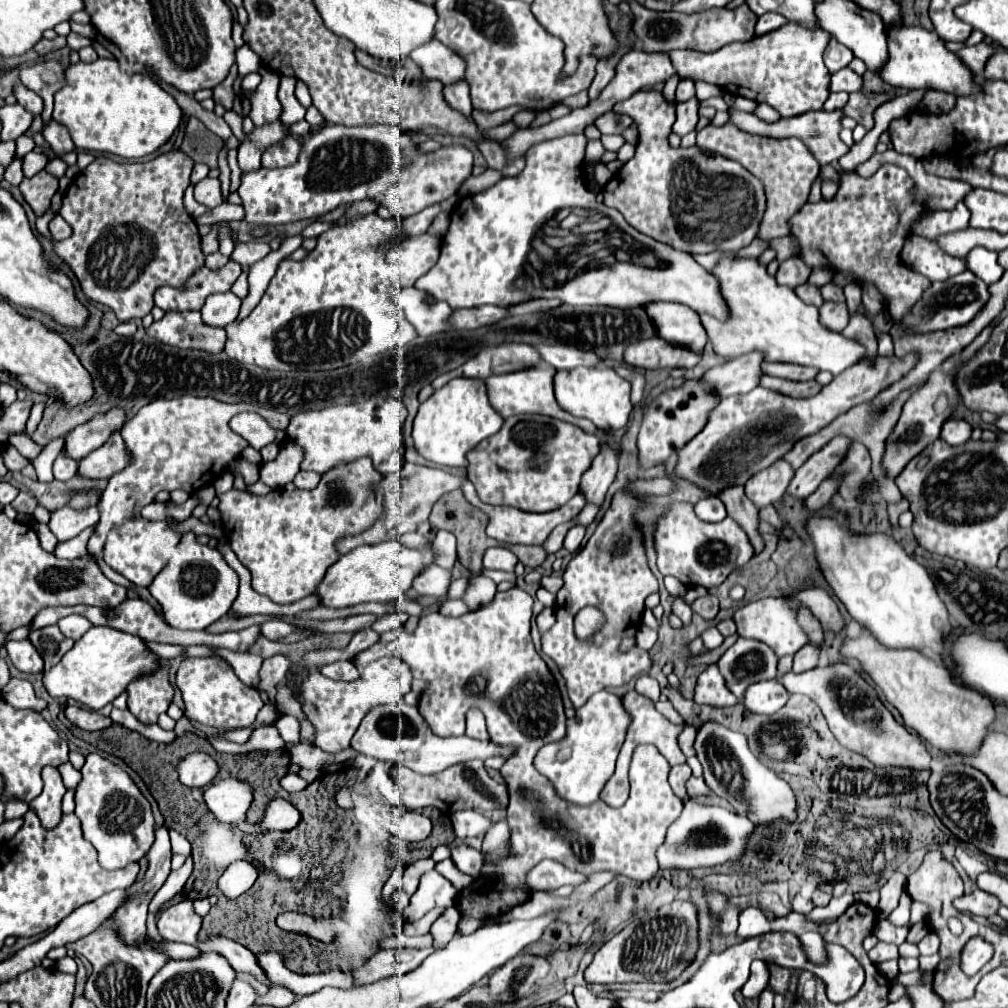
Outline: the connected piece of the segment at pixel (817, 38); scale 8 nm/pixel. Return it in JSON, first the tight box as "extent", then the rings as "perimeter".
{"extent":[668,22,830,118],"perimeter":[[[788,22],[780,30],[756,36],[748,42],[732,42],[716,52],[672,50],[668,52],[680,78],[696,78],[716,84],[732,96],[744,96],[754,102],[770,104],[782,118],[798,116],[810,110],[822,110],[828,98],[830,72],[824,66],[822,52],[828,46],[830,34],[822,28],[806,30]]]}

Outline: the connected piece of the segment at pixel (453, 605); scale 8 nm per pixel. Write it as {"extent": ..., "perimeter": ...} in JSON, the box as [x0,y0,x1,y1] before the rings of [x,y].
{"extent":[440,600,468,616],"perimeter":[[[448,600],[440,612],[444,612],[444,616],[460,616],[460,614],[468,612],[468,608],[460,600]]]}

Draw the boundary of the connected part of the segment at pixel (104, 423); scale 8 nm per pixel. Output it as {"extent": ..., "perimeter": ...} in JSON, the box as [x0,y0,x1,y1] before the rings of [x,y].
{"extent":[66,408,126,460],"perimeter":[[[114,408],[110,410],[110,414],[98,414],[98,418],[92,418],[90,422],[76,426],[72,432],[66,434],[66,456],[82,460],[92,450],[104,446],[114,432],[122,430],[124,424],[126,414]]]}

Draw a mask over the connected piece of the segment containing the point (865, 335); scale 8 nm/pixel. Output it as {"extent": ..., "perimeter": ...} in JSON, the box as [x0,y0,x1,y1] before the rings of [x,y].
{"extent":[842,314,878,358],"perimeter":[[[852,314],[848,326],[842,330],[846,338],[860,338],[860,342],[866,346],[866,358],[874,358],[878,354],[878,340],[872,322],[862,314]]]}

